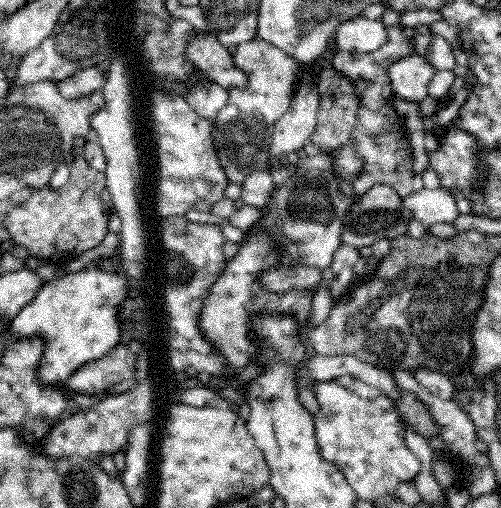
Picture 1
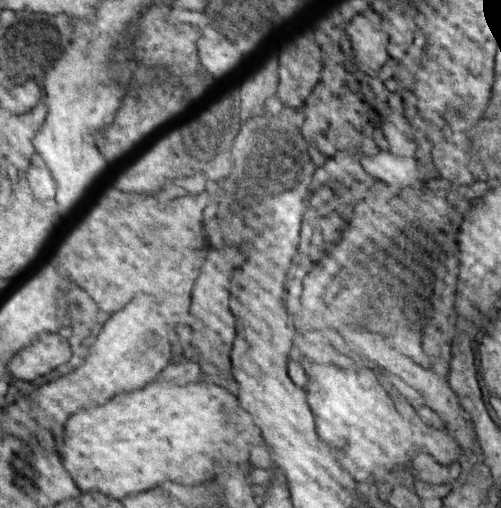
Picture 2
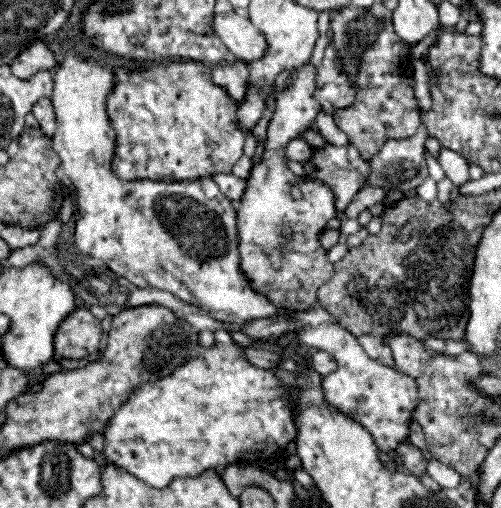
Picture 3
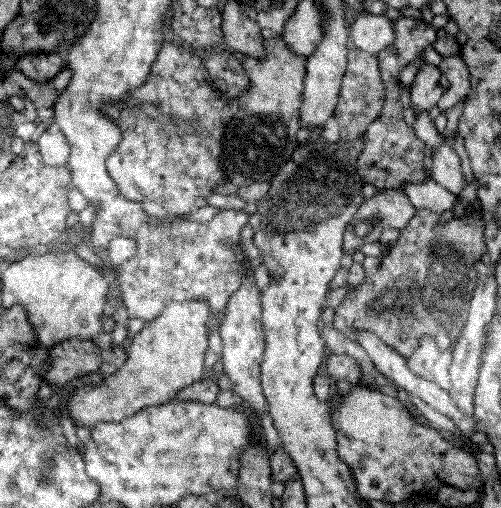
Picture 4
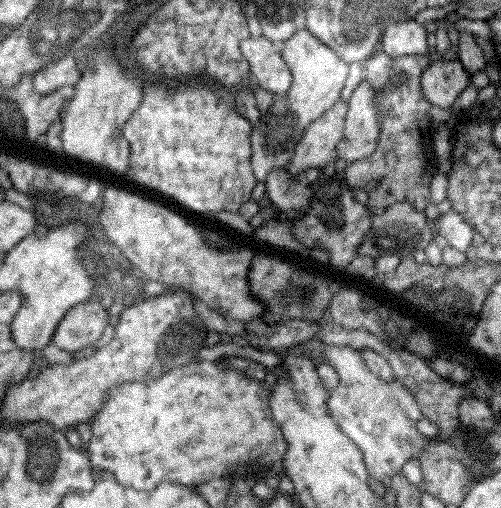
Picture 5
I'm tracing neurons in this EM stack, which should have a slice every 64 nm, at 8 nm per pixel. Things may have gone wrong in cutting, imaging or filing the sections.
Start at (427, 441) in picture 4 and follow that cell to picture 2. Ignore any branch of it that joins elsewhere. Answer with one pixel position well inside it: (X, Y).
(352, 413)

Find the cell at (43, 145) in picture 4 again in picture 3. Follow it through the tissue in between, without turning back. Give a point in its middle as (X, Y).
(45, 113)

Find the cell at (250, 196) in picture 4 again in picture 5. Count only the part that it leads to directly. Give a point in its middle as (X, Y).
(285, 194)

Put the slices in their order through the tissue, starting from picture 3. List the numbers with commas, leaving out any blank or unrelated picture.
3, 5, 1, 2, 4

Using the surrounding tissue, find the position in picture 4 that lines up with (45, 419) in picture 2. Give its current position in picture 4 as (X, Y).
(73, 425)

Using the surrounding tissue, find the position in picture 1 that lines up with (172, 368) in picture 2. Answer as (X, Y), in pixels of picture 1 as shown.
(178, 393)

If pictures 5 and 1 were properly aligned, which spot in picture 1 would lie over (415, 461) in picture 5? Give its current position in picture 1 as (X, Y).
(403, 478)

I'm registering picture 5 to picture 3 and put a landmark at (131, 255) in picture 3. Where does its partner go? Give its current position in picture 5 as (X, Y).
(150, 245)

